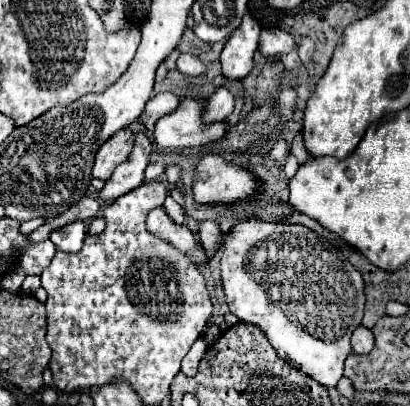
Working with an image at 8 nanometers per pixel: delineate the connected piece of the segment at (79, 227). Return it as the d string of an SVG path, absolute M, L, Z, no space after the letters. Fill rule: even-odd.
M84 222L68 224L66 228L60 228L60 230L56 230L56 232L50 234L50 240L62 252L80 252L82 246L84 246L84 238L86 238Z

